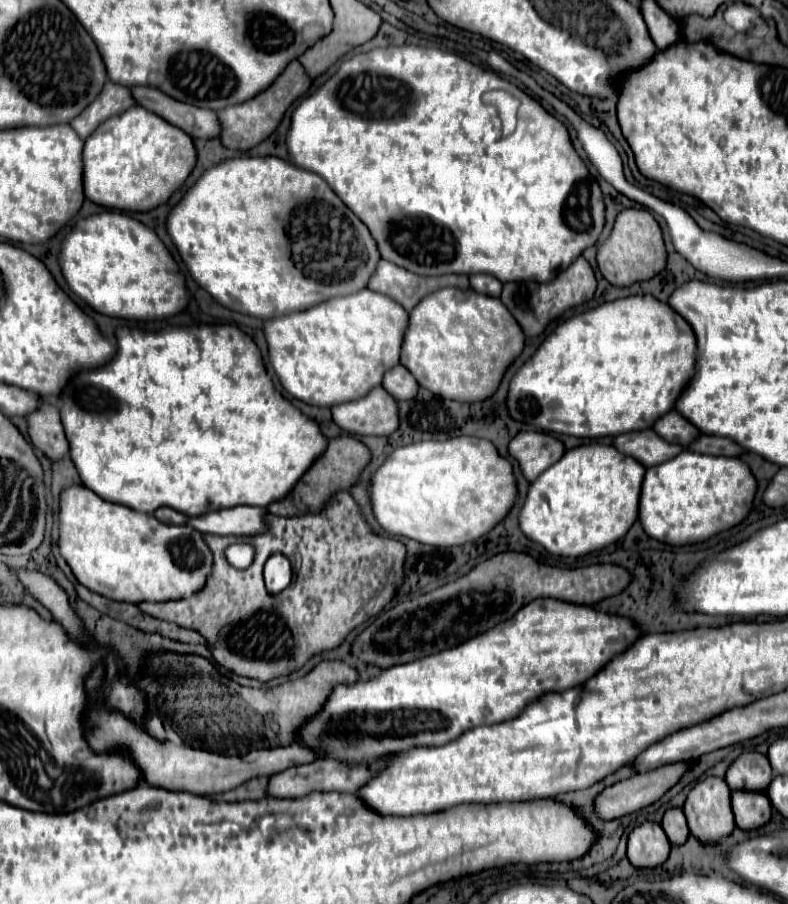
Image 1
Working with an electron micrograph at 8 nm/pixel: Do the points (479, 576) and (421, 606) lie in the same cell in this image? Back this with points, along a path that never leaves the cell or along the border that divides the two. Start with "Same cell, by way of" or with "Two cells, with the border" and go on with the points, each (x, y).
Same cell, by way of (449, 592)

